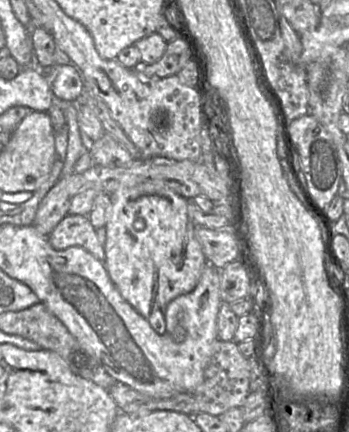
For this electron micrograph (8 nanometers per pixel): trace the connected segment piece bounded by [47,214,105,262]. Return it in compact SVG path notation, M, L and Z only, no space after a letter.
M68 214L47 237L51 246L56 250L80 246L98 260L102 262L105 260L103 244L88 216Z

